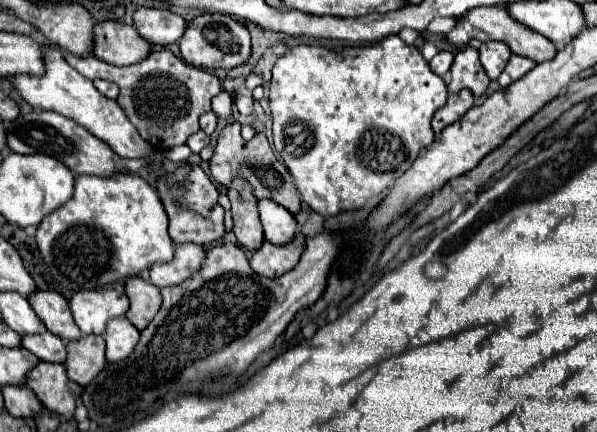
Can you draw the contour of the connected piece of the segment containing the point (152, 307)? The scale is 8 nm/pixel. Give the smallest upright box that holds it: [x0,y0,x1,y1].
[125,277,163,331]

